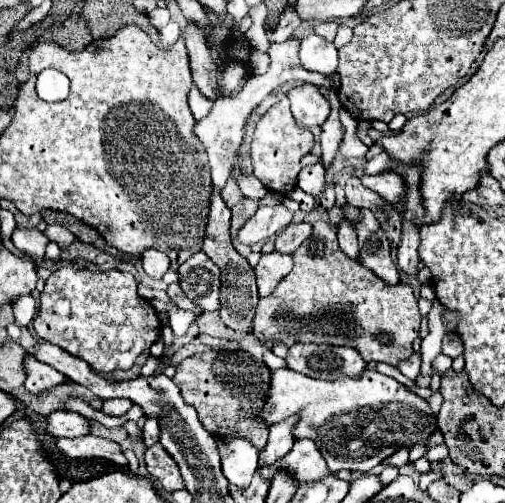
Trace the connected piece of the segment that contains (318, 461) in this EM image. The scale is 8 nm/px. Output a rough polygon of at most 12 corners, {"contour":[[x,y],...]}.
{"contour":[[298,439],[292,451],[258,473],[272,481],[280,469],[296,483],[330,475],[324,457],[310,439]]}

